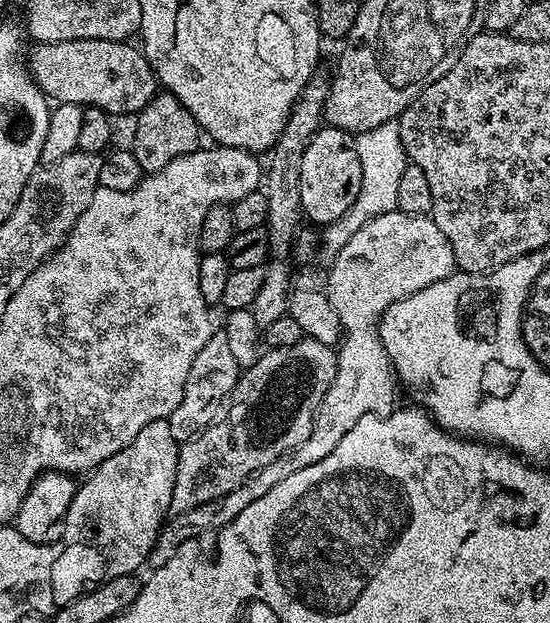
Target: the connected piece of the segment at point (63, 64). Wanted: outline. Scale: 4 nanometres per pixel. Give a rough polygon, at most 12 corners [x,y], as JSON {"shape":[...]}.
{"shape":[[131,41],[42,42],[26,65],[53,103],[135,116],[158,93]]}

